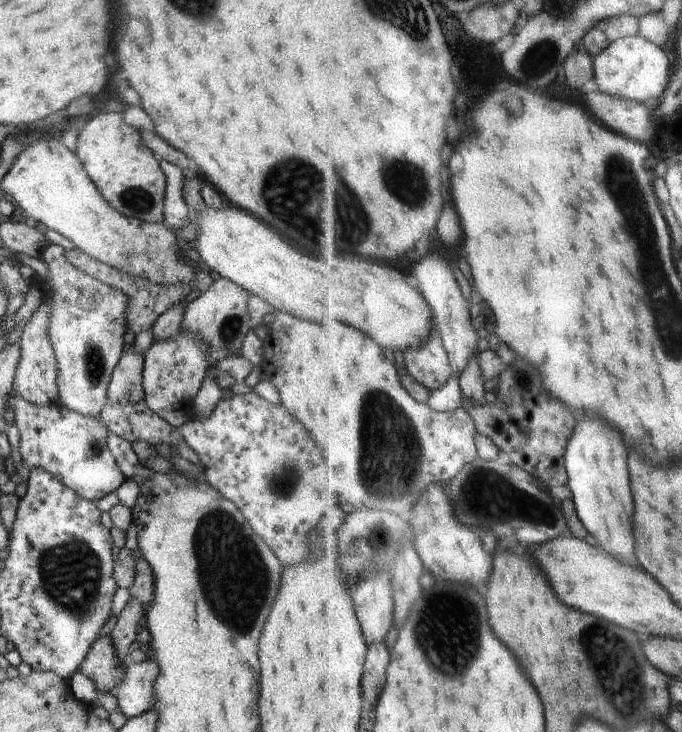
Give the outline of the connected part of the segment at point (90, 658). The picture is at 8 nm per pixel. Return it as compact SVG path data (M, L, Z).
M110 634L98 637L98 640L94 641L79 672L87 676L100 692L114 692L122 682L126 670L125 665L120 664L116 656Z

